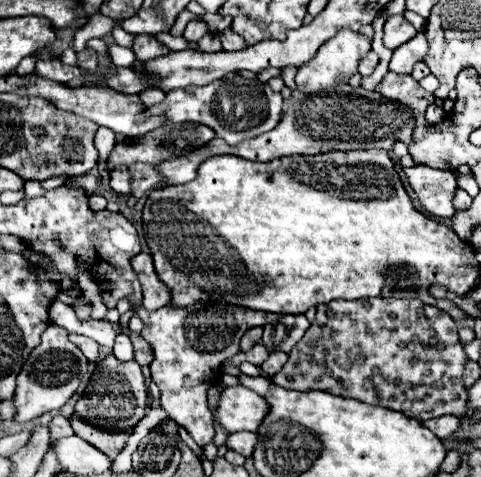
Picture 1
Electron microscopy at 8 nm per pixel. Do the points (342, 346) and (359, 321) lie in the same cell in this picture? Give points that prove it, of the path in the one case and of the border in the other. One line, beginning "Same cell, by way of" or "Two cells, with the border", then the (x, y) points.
Same cell, by way of (350, 332)

